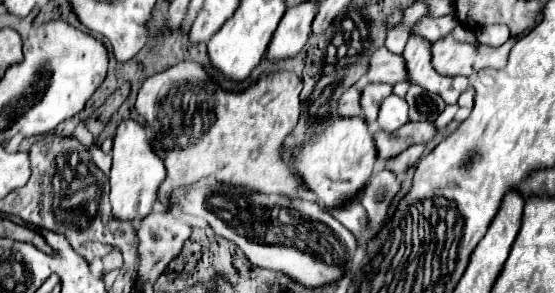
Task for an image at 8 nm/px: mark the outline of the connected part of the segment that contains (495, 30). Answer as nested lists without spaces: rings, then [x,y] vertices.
[[[502,24],[486,26],[486,28],[478,30],[478,34],[476,34],[478,44],[488,44],[488,46],[502,46],[508,38],[510,38],[508,28],[506,28],[506,26],[502,26]]]

